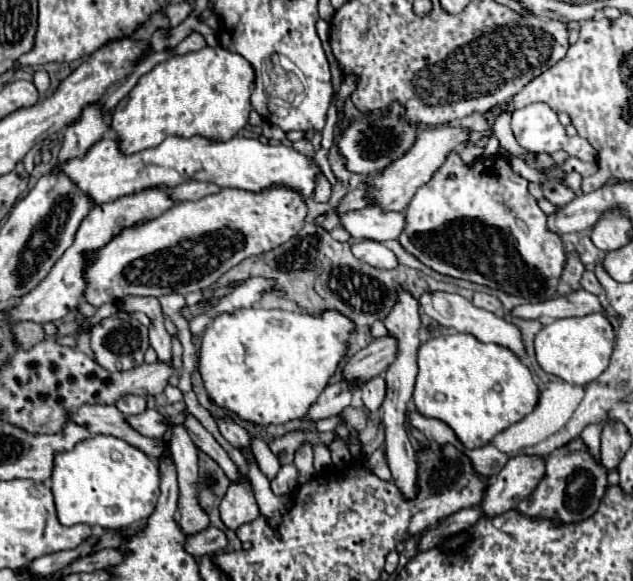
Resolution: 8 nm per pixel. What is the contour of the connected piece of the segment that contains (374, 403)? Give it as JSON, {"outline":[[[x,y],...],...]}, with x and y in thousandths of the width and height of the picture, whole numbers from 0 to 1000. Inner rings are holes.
{"outline":[[[589,649],[589,652],[586,652],[583,659],[577,659],[570,670],[573,670],[570,680],[573,680],[577,701],[580,701],[586,711],[592,711],[592,707],[602,701],[602,694],[605,694],[605,687],[608,687],[608,676],[611,676],[608,652],[605,652],[605,649]]]}

